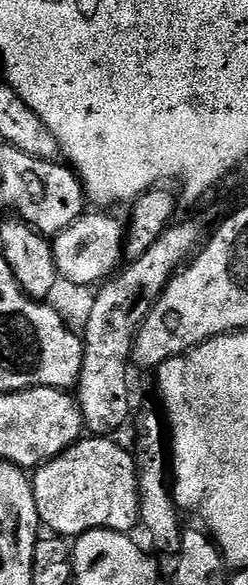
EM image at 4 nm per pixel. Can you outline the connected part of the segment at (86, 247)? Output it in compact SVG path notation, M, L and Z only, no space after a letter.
M85 212L81 214L80 218L76 222L71 222L70 225L66 227L65 230L63 230L60 234L55 235L55 237L51 239L52 255L54 256L54 260L56 261L57 275L59 275L61 279L72 282L73 287L76 288L80 288L80 286L92 286L92 285L93 285L92 287L95 287L97 284L103 283L105 279L107 279L109 275L111 275L113 271L117 269L116 264L119 262L120 258L122 260L122 245L126 238L126 230L125 227L122 225L122 222L120 226L119 220L116 218L111 218L111 216L108 215L111 213L108 212L92 212L92 213L96 214L91 214L91 212Z

